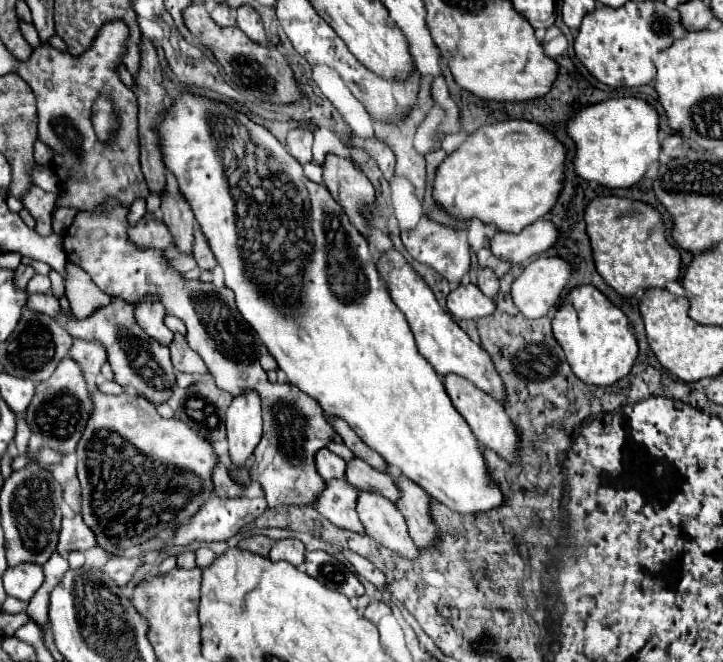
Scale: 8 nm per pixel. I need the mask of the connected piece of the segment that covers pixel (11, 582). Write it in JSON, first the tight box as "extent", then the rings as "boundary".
{"extent":[4,563,42,601],"boundary":[[[18,563],[16,567],[8,567],[4,573],[6,593],[22,601],[30,601],[30,597],[42,585],[42,581],[42,565],[36,563]]]}

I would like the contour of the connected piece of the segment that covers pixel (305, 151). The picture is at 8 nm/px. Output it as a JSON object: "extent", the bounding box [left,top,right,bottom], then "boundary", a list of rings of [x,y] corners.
{"extent":[286,129,312,163],"boundary":[[[292,129],[286,137],[286,151],[298,163],[308,163],[312,159],[312,133],[304,129]]]}

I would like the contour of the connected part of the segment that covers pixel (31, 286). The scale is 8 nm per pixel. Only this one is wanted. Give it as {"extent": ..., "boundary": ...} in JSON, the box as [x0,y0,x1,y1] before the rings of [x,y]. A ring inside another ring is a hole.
{"extent":[28,275,50,293],"boundary":[[[34,275],[28,283],[28,291],[40,291],[40,293],[48,293],[50,291],[50,279],[46,275]]]}

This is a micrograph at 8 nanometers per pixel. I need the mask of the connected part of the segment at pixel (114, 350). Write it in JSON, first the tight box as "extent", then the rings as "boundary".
{"extent":[56,297,174,403],"boundary":[[[114,297],[110,305],[96,309],[90,317],[78,319],[72,315],[72,311],[60,311],[56,317],[58,323],[72,335],[72,337],[82,337],[82,339],[98,339],[104,343],[108,361],[112,365],[116,383],[122,387],[132,387],[138,395],[144,395],[148,401],[162,403],[168,401],[172,395],[174,387],[174,367],[170,363],[170,353],[168,347],[162,347],[156,343],[156,339],[148,337],[146,331],[138,325],[134,317],[134,305]]]}

